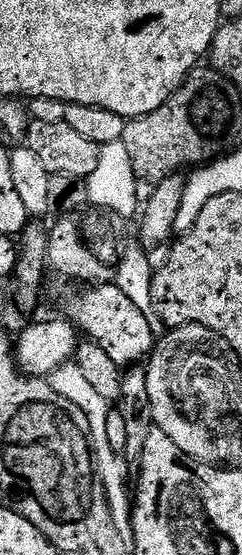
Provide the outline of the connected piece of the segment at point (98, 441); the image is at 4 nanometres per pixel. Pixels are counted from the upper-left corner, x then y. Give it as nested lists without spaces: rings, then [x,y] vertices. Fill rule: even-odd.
[[[71,362],[60,366],[51,376],[49,376],[50,388],[60,394],[60,398],[68,398],[80,410],[84,410],[84,418],[88,418],[90,435],[92,437],[92,451],[96,461],[96,476],[100,481],[101,491],[106,494],[108,510],[112,514],[112,522],[116,522],[116,530],[124,537],[133,537],[132,522],[130,514],[132,511],[132,492],[128,487],[126,489],[126,468],[127,461],[119,453],[108,446],[108,414],[112,411],[111,401],[100,398],[100,394],[84,378],[84,370],[80,370],[77,362]]]

